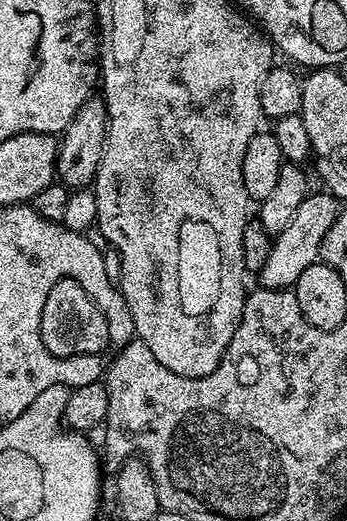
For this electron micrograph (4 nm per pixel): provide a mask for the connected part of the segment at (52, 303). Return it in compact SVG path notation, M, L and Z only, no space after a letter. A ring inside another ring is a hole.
M71 277L61 278L44 300L40 316L40 340L44 348L58 359L78 354L103 353L109 347L110 340L107 317L76 280Z

